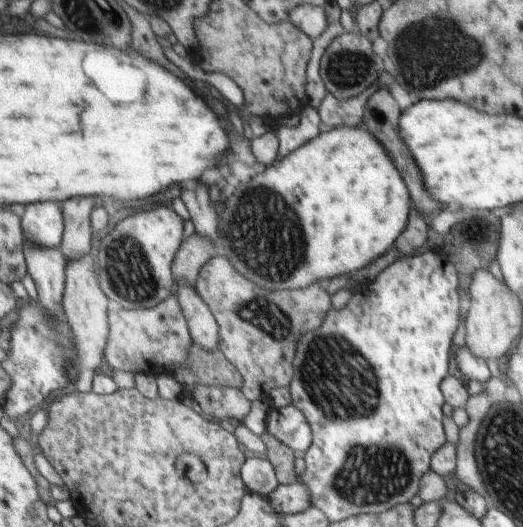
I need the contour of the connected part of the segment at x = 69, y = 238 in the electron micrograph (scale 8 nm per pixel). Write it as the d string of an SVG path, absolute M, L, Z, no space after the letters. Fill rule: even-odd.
M78 197L72 201L65 201L63 209L66 229L60 249L67 261L76 261L86 257L90 251L92 199Z

